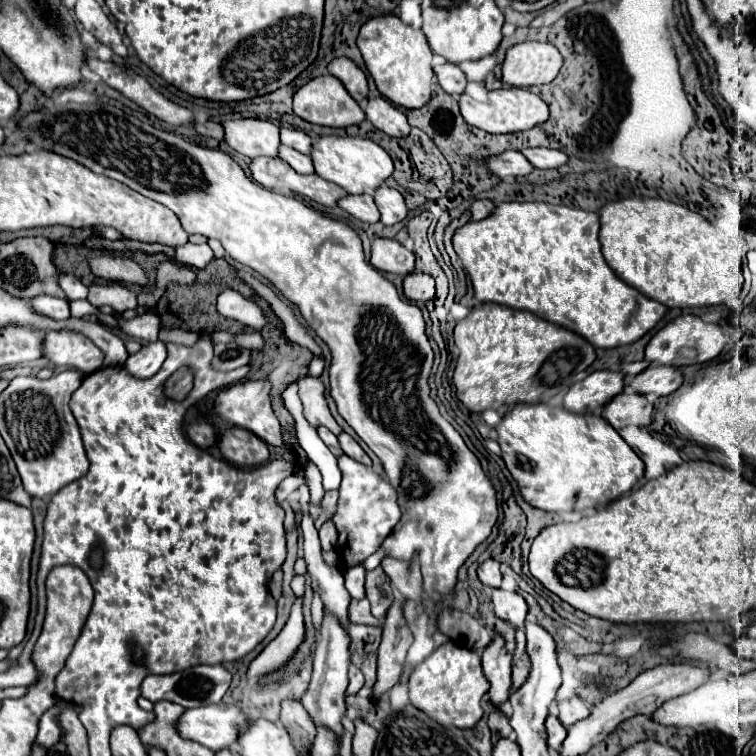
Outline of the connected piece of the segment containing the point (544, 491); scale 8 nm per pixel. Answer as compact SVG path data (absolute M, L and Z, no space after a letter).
M520 404L502 418L502 422L496 426L496 432L498 442L502 444L502 460L516 480L522 498L530 506L546 512L580 512L590 506L608 504L630 492L644 476L644 464L638 454L600 416L574 414L548 404Z

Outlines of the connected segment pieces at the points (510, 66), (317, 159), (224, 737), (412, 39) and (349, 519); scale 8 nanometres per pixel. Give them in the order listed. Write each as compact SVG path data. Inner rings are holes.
M520 42L508 48L502 62L502 82L514 88L530 88L552 82L562 68L562 56L552 44Z
M326 134L318 142L312 144L312 162L318 176L330 180L344 188L348 194L372 194L390 174L392 174L392 158L372 140L362 138L358 134L336 136Z
M216 704L216 706L186 710L180 716L176 730L184 740L198 742L218 752L222 748L232 748L238 728L246 724L248 724L248 718L238 706Z
M394 14L374 16L360 28L356 44L362 52L370 76L374 78L378 92L384 98L392 100L396 106L402 108L420 108L430 100L430 92L432 92L430 80L434 76L430 66L432 50L420 30L406 26Z
M346 454L338 456L338 468L342 472L342 486L340 486L336 514L332 518L338 528L336 552L346 562L346 566L356 566L380 548L382 540L400 522L402 512L396 504L396 492L388 484L388 480L380 478L376 472L358 464Z

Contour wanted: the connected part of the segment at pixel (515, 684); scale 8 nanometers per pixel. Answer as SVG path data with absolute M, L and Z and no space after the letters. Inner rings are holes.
M516 630L516 652L514 652L514 662L512 662L512 690L516 692L530 674L530 658L526 654L526 636L524 630Z

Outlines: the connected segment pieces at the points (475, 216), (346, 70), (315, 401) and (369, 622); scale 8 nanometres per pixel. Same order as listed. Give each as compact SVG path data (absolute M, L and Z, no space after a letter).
M476 200L476 202L472 202L472 206L470 206L472 220L482 220L482 218L486 218L492 210L494 210L494 202L492 202L492 200Z
M334 58L328 64L328 74L336 76L344 84L344 88L348 90L348 94L358 104L364 106L364 100L368 96L368 82L366 82L364 72L350 58Z
M306 376L298 382L300 390L300 400L302 400L302 406L304 406L304 418L314 426L326 426L330 432L334 432L336 436L342 432L340 426L336 424L334 416L330 414L330 408L328 408L328 402L326 402L326 396L324 396L324 384L322 380L318 378L312 378L312 376Z
M352 600L350 602L350 622L356 624L366 624L366 626L382 626L380 620L376 620L370 612L370 604L368 600Z

